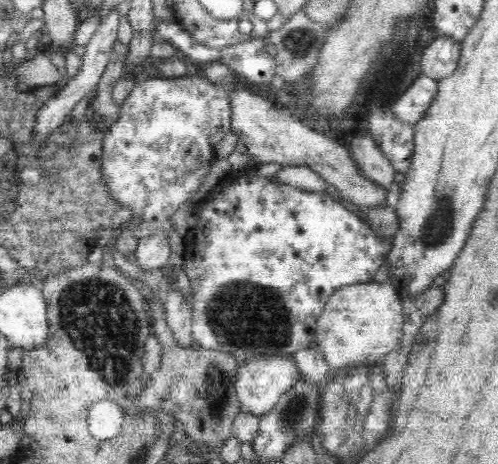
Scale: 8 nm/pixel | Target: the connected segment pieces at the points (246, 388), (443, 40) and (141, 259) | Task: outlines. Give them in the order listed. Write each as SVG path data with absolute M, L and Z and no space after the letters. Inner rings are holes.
M252 355L250 360L241 364L236 372L234 386L241 404L241 412L260 415L270 411L271 407L286 394L294 384L295 376L299 374L299 368L292 356L265 356Z
M451 36L436 37L424 49L421 72L438 81L450 76L456 70L460 51L461 42Z
M168 231L140 238L134 250L135 264L142 270L156 270L169 266L170 245Z

